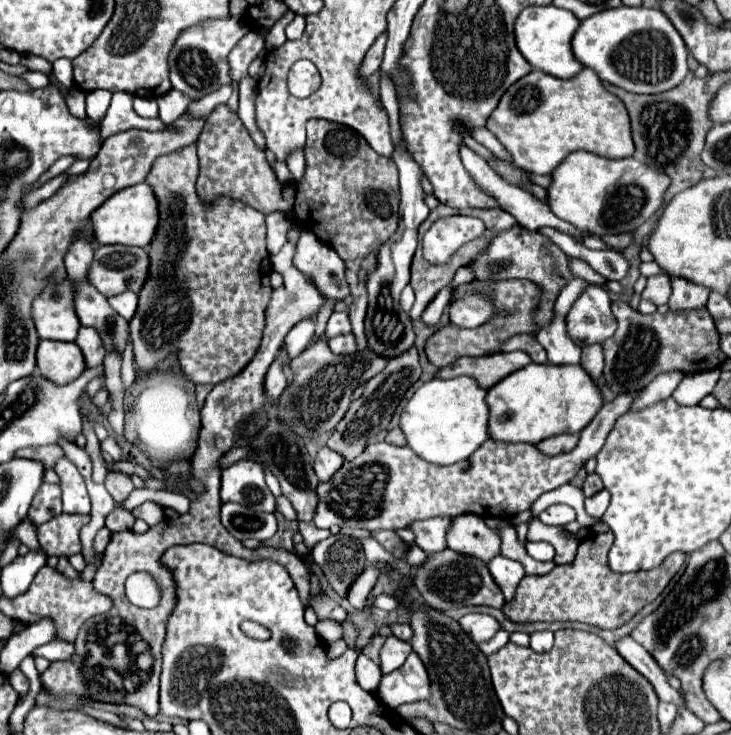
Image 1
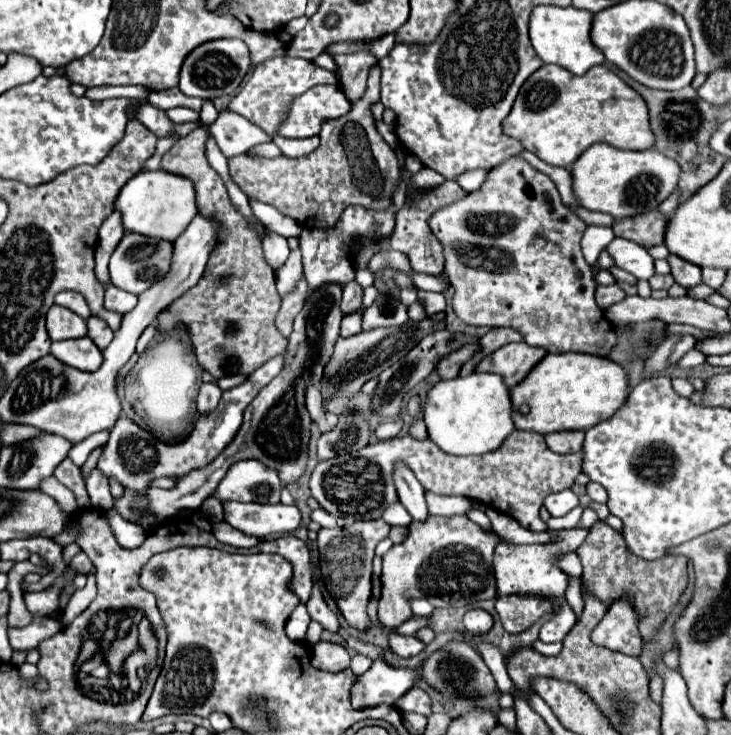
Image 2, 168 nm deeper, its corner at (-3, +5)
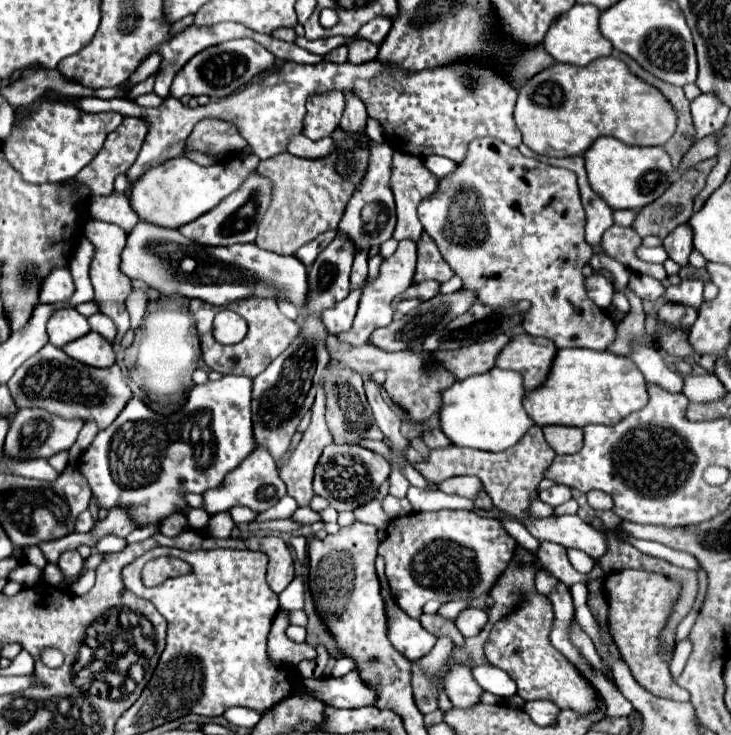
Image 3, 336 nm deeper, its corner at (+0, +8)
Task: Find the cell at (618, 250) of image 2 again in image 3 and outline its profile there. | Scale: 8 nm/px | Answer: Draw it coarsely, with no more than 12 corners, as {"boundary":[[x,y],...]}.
{"boundary":[[664,246],[638,248],[638,258],[646,262],[666,262]]}

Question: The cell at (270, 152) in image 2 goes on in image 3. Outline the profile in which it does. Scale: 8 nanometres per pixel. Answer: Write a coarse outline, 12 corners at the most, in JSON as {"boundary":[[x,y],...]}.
{"boundary":[[178,156],[134,184],[130,206],[180,228],[234,192],[260,158],[208,168]]}

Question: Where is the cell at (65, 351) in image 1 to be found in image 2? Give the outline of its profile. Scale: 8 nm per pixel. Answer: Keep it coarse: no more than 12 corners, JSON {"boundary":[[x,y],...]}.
{"boundary":[[89,337],[55,341],[51,355],[79,371],[97,371],[101,351]]}

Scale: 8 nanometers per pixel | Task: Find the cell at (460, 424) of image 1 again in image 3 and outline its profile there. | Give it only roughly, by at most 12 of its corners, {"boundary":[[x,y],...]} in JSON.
{"boundary":[[492,368],[442,392],[456,446],[502,452],[532,426],[520,372]]}

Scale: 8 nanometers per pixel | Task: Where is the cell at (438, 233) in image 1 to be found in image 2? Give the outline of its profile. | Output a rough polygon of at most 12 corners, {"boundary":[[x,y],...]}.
{"boundary":[[527,161],[431,217],[455,315],[601,357],[585,223]]}

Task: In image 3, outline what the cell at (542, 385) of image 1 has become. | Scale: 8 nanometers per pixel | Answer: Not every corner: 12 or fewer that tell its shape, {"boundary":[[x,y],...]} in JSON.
{"boundary":[[558,352],[524,408],[538,426],[616,424],[648,404],[632,360]]}

